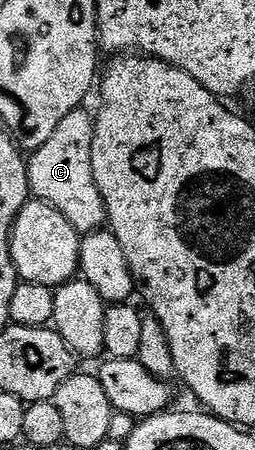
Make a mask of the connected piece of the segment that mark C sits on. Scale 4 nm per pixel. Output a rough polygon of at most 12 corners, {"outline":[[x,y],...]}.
{"outline":[[63,117],[26,164],[30,192],[80,235],[108,220],[95,119]]}

